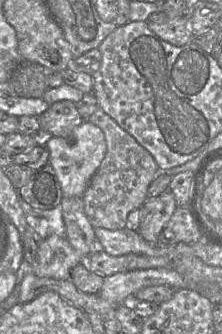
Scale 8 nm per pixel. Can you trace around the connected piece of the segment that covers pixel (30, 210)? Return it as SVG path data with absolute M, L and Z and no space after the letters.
M19 190L18 200L25 213L28 225L39 239L45 239L50 235L66 237L66 227L61 204L50 210L34 208L19 194Z

